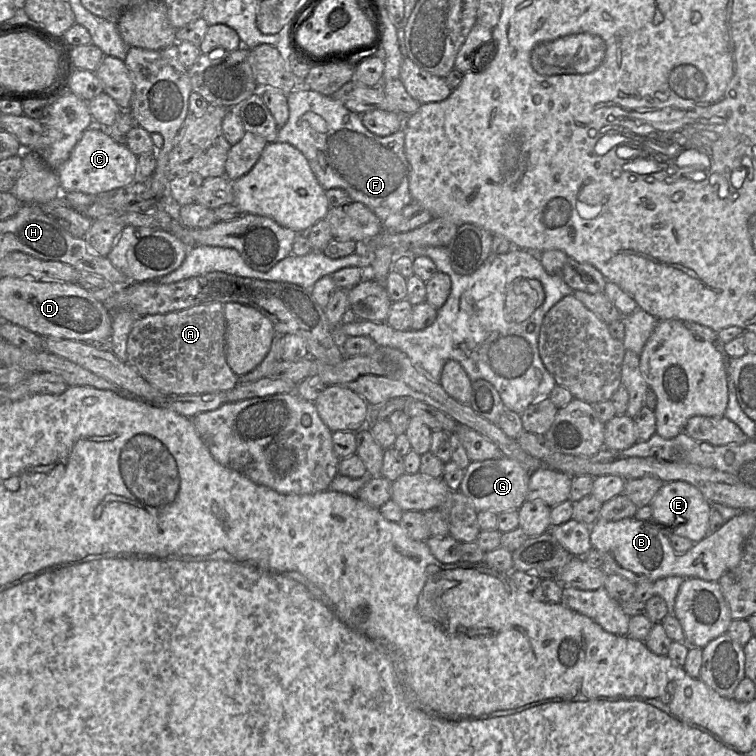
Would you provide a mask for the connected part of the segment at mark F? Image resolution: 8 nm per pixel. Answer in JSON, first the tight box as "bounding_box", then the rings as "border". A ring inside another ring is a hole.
{"bounding_box":[276,79,412,225],"border":[[[305,79],[302,88],[290,91],[286,95],[286,98],[288,102],[289,117],[287,122],[278,129],[276,141],[289,143],[303,153],[303,155],[308,160],[308,163],[316,179],[324,190],[329,190],[332,188],[341,188],[346,190],[352,202],[361,202],[367,206],[379,218],[379,220],[382,222],[382,225],[383,221],[385,221],[389,216],[400,212],[406,205],[412,202],[412,197],[409,190],[409,163],[405,154],[405,132],[403,128],[388,136],[378,136],[370,132],[363,125],[361,115],[347,109],[339,100],[335,99],[333,96],[324,95],[309,89],[305,85]]]}

